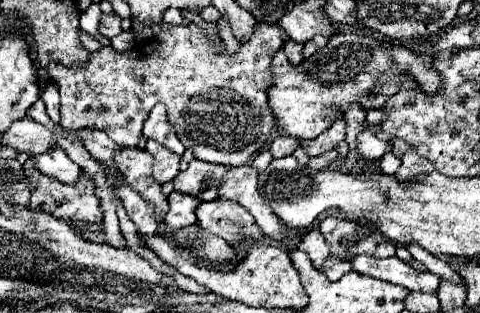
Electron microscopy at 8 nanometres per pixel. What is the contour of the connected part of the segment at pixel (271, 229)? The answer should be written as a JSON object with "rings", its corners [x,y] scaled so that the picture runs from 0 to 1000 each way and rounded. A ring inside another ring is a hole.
{"rings":[[[525,527],[475,534],[454,597],[454,636],[488,642],[500,661],[517,668],[525,693],[533,700],[533,719],[554,757],[579,776],[592,776],[600,757],[600,732],[583,719],[583,700],[571,693],[563,655],[542,629],[538,597],[533,597],[533,565],[538,565],[538,540]]]}

